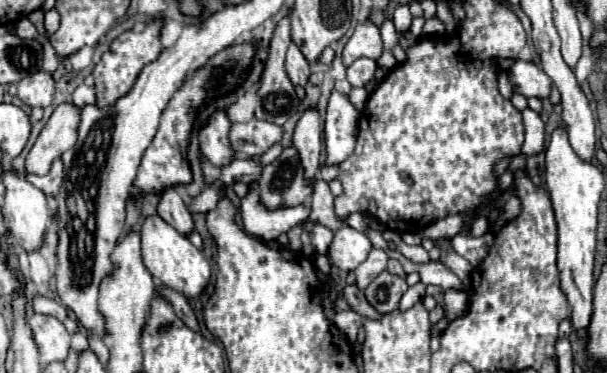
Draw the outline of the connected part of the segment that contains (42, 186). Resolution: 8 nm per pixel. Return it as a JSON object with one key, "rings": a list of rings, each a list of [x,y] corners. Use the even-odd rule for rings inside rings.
{"rings":[[[55,160],[49,174],[45,176],[35,176],[35,174],[27,174],[27,180],[39,188],[45,196],[57,196],[59,194],[59,186],[63,182],[63,166],[61,160]]]}

